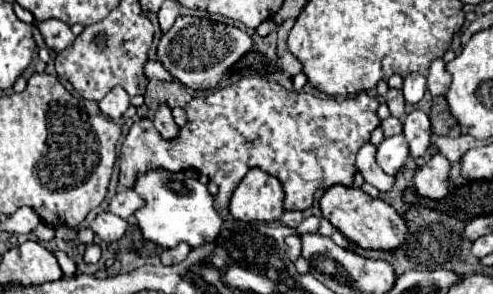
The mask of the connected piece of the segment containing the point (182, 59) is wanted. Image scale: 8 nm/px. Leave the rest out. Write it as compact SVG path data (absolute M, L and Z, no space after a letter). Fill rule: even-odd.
M177 17L173 27L161 37L157 55L163 67L183 85L193 89L213 89L221 81L223 73L241 59L251 45L251 37L237 27L217 25L199 17Z

